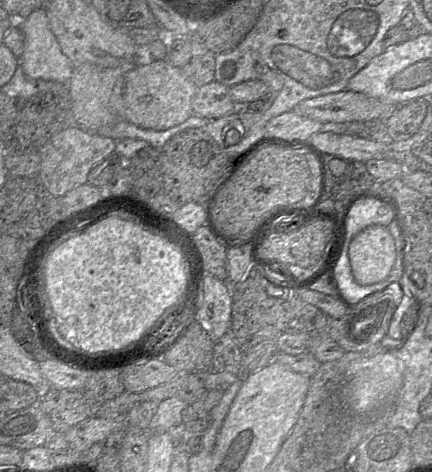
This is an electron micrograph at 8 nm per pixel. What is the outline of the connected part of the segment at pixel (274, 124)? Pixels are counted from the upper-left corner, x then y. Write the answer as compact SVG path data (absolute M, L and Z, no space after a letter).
M289 111L270 119L265 126L265 135L286 139L310 139L313 134L321 131L322 126L320 121Z

